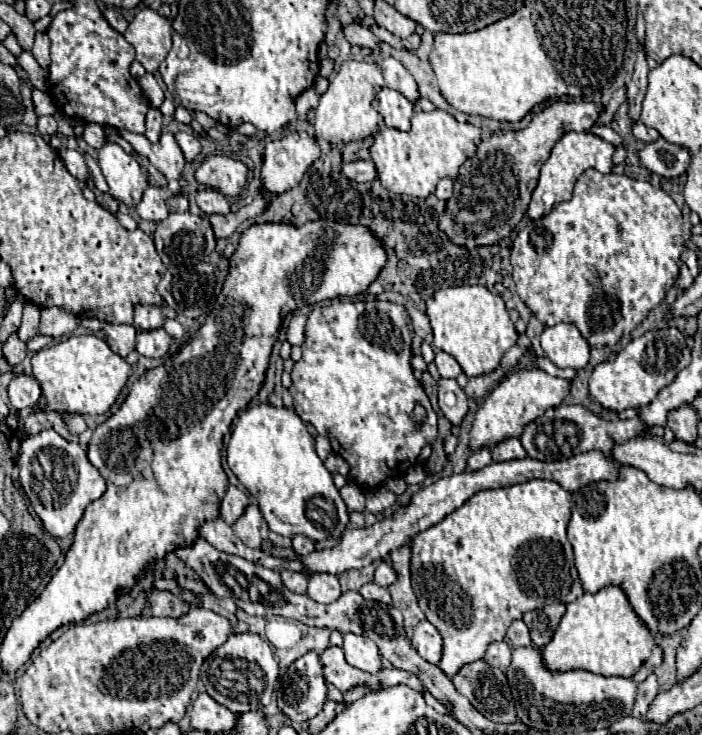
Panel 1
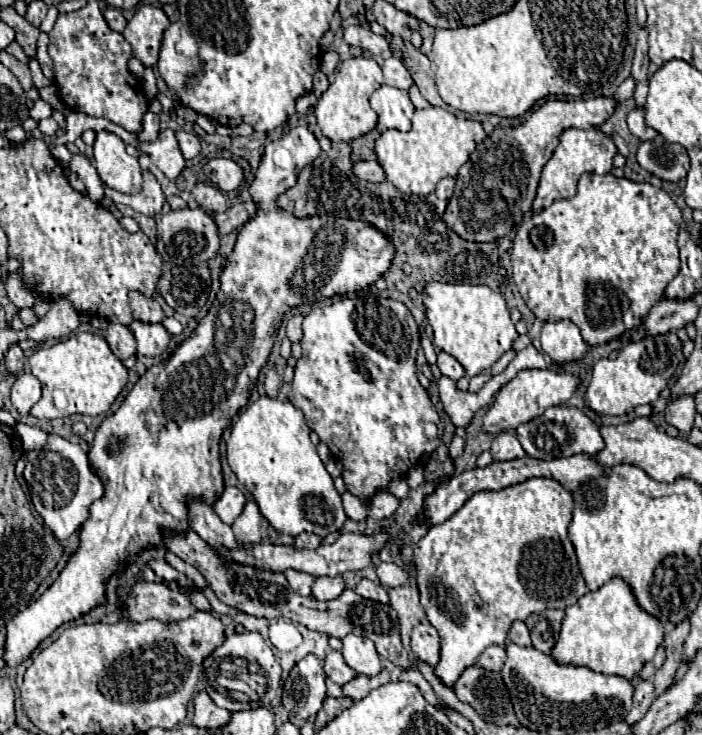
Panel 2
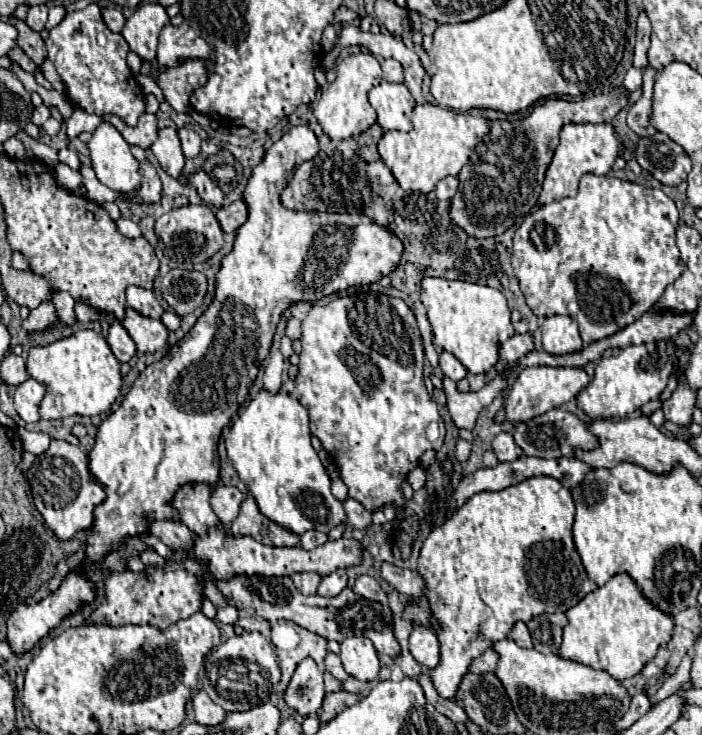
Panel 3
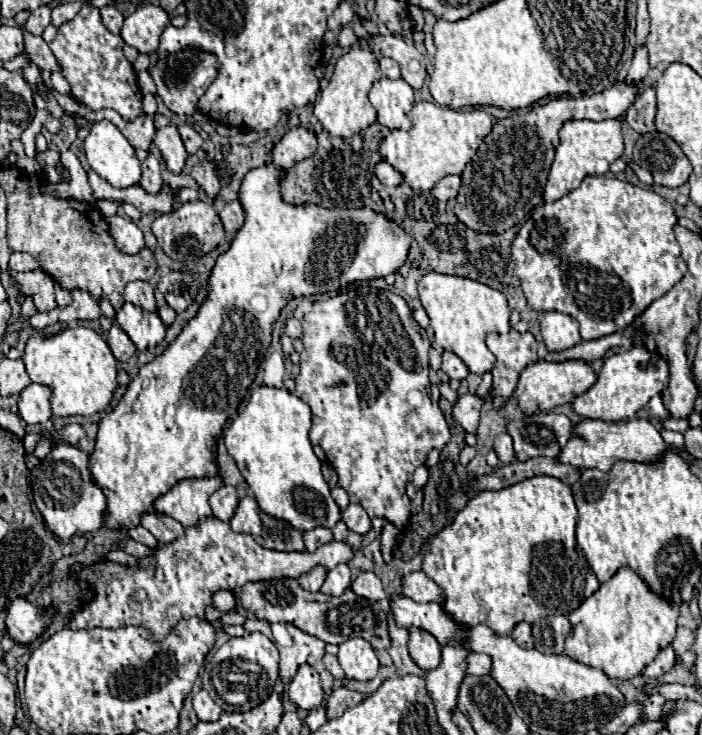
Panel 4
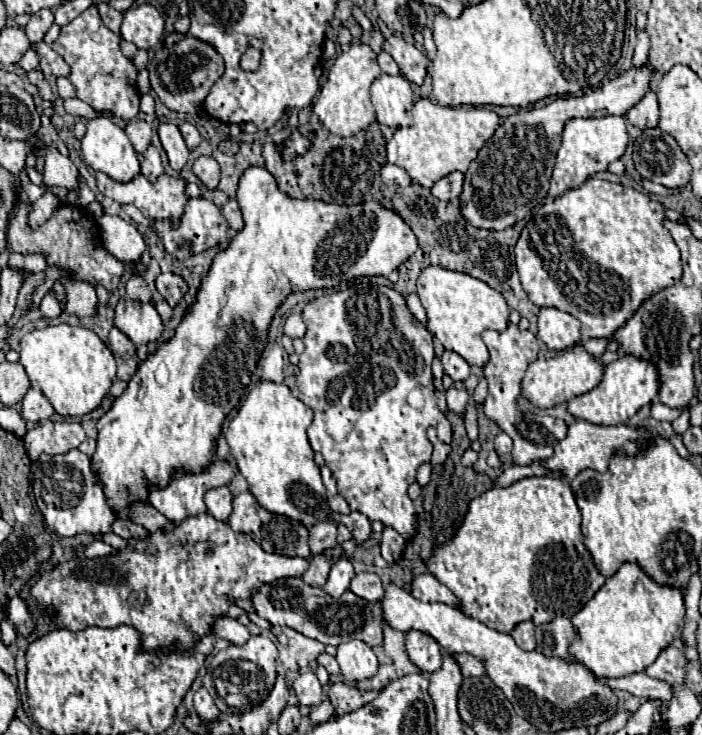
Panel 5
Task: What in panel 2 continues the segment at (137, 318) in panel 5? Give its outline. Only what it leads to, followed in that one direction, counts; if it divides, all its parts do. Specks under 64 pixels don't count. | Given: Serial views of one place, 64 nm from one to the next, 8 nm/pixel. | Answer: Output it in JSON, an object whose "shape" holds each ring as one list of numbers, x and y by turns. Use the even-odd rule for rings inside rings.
{"shape":[[132,320,128,328,132,328,132,334,138,342,138,354,142,356,158,356,170,342,170,334,162,324,144,324,140,320]]}

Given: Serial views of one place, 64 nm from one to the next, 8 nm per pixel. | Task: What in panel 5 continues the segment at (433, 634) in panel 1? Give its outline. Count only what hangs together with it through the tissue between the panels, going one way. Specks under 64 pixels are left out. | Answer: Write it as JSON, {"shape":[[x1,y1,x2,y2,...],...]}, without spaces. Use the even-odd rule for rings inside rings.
{"shape":[[408,632,406,634,406,652,412,664,416,664,424,674,432,674,440,668,444,660,444,652,432,636,424,632]]}

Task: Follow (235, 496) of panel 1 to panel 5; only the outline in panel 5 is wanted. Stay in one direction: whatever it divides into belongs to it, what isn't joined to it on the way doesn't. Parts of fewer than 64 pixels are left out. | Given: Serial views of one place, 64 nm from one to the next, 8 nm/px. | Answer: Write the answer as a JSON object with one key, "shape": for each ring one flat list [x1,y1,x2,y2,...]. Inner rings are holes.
{"shape":[[228,486,222,488,212,488,206,492,206,506,208,512,216,518,216,520,228,520,230,512,232,512,232,492]]}

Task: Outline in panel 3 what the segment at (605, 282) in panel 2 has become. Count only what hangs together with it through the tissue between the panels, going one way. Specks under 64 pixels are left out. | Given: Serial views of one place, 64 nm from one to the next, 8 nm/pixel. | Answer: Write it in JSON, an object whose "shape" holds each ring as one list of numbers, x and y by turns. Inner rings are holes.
{"shape":[[584,174,576,196,556,200,530,212,514,234,510,258,526,304,540,318,552,314,574,318,584,344,616,334,648,312,668,284,682,276,684,262,676,246,676,226,676,204,662,190,644,188,614,176]]}

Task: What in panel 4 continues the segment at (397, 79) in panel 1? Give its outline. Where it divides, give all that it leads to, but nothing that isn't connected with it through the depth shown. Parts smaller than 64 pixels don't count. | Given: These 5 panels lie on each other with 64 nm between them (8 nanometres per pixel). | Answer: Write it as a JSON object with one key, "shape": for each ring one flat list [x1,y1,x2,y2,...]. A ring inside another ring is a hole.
{"shape":[[382,56,380,58,380,70,382,70,382,76,386,76,386,78,400,78,400,66,392,58]]}

